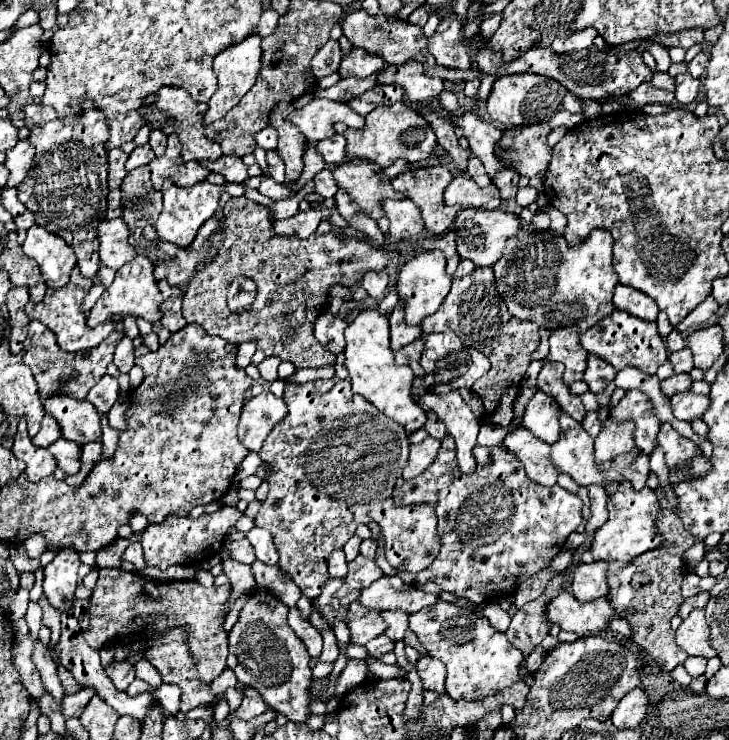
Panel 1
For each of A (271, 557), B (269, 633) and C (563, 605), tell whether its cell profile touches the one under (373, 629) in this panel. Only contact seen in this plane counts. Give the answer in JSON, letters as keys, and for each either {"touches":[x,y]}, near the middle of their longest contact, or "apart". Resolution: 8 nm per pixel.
{"A":"apart","B":"apart","C":"apart"}

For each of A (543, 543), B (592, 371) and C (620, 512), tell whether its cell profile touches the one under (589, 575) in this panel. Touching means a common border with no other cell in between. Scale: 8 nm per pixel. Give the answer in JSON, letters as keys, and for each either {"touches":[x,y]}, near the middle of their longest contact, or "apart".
{"A":"apart","B":"apart","C":{"touches":[601,560]}}

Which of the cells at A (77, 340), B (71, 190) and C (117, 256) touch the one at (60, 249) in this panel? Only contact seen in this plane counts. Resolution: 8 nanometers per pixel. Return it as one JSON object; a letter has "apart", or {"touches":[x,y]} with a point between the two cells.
{"A":{"touches":[64,284]},"B":{"touches":[63,240]},"C":"apart"}

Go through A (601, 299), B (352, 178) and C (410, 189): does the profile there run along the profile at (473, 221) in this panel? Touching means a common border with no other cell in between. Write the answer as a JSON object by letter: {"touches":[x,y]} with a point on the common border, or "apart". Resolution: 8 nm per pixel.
{"A":{"touches":[505,245]},"B":"apart","C":{"touches":[454,218]}}

